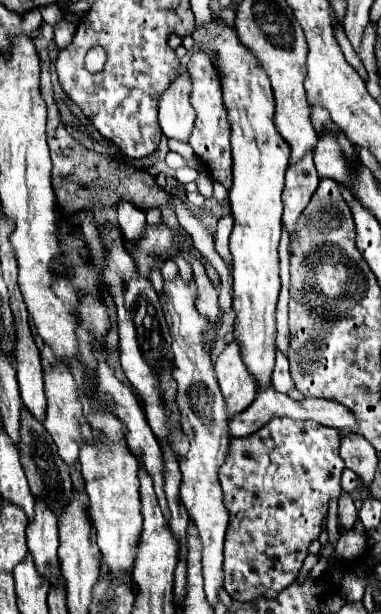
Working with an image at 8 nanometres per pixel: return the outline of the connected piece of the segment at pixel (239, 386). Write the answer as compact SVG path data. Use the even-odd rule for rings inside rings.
M237 342L225 346L225 350L215 360L215 374L219 378L219 388L227 402L229 416L243 412L257 396L257 380L249 376L241 360Z

